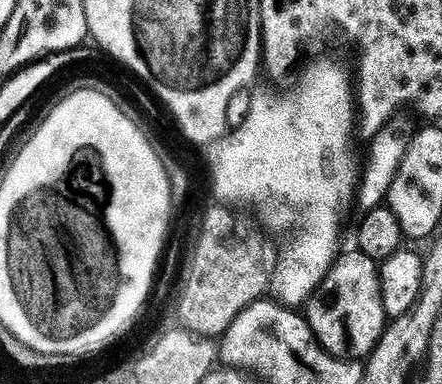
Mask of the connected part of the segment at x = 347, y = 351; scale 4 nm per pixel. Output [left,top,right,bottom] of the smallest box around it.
[308,249,387,361]

